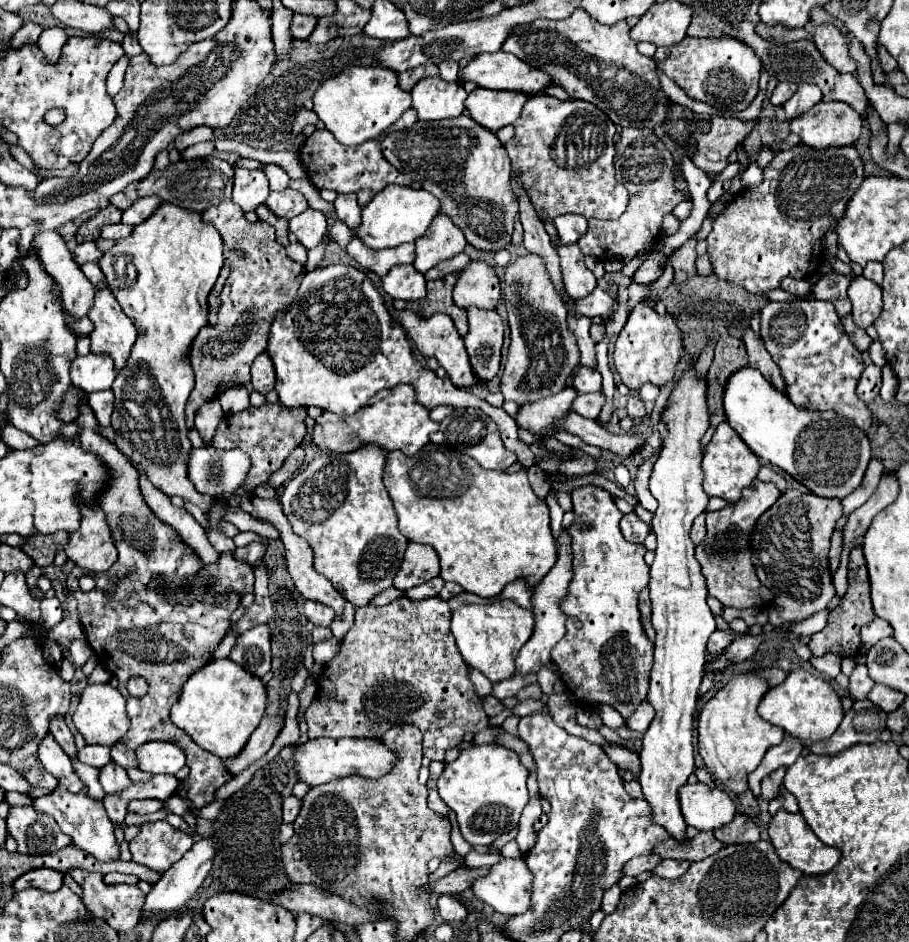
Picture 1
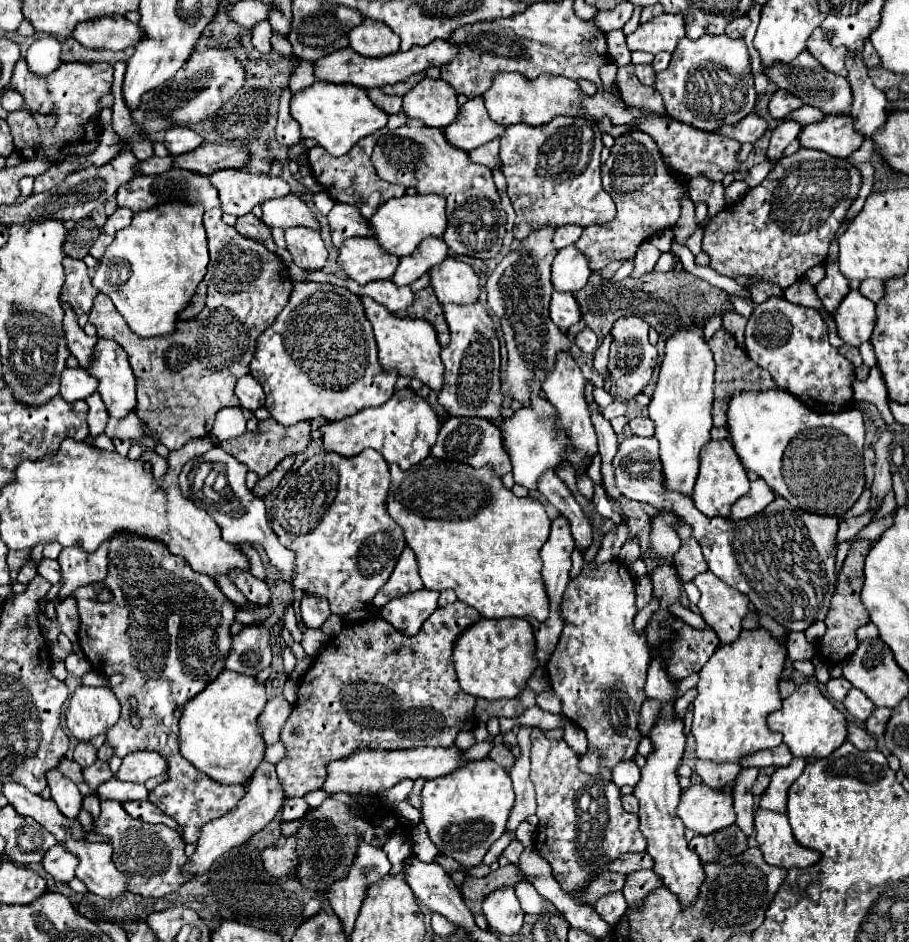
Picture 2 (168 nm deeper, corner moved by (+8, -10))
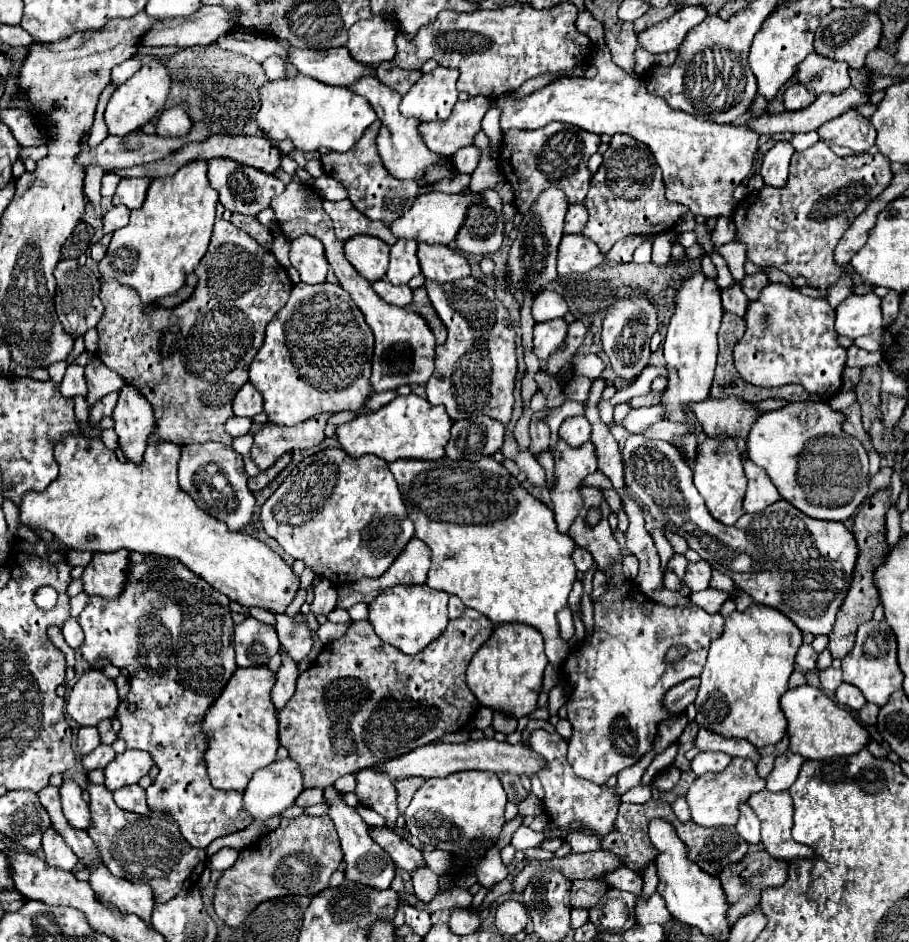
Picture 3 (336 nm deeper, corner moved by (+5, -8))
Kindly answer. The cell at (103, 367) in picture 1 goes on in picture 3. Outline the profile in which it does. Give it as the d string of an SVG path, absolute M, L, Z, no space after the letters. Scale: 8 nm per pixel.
M70 364L66 368L66 374L60 384L60 394L64 398L74 398L74 396L86 396L86 380L84 380L84 368L78 364Z

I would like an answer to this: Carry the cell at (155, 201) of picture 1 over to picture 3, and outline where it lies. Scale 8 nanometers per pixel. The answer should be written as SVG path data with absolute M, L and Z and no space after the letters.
M114 206L110 212L104 214L104 232L112 234L114 230L122 228L128 224L128 216L130 216L130 208L122 208L122 206Z

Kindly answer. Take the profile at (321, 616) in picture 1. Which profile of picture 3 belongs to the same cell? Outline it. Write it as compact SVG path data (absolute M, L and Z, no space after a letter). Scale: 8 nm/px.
M316 578L318 582L312 584L312 592L314 592L314 600L310 604L310 610L314 616L318 614L330 614L334 608L336 608L336 602L338 602L338 592L336 592L336 586L328 580L320 580Z

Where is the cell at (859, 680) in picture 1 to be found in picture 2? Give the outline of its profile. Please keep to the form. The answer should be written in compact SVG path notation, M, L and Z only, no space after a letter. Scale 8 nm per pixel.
M843 676L841 678L831 678L827 682L827 694L829 694L829 698L833 698L837 702L841 702L845 698L845 694L847 694L849 688L851 688L851 684Z

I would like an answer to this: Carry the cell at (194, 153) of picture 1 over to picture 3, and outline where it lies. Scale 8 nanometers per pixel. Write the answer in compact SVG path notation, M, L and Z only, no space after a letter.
M114 172L104 174L104 178L102 178L102 196L112 196L116 192L116 186L118 186L120 180L122 180L122 176L114 176Z

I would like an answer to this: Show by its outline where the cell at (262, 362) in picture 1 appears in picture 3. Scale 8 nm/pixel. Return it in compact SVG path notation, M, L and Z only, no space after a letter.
M248 382L248 384L244 384L238 390L238 394L236 394L234 402L232 402L232 408L234 408L236 416L248 416L248 418L252 418L252 416L256 416L256 414L262 412L262 402L264 402L262 394Z

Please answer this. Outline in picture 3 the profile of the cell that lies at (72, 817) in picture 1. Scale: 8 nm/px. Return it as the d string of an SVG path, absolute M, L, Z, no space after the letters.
M102 862L90 864L88 870L90 886L108 906L118 908L122 914L136 914L150 924L154 900L150 892L152 888L148 888L148 884L132 884L128 880L116 878Z

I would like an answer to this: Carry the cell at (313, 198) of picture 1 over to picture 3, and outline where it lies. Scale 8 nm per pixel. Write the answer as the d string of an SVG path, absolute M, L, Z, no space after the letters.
M216 158L208 162L208 180L212 188L220 194L220 202L224 204L226 210L238 214L250 214L250 216L256 216L260 210L268 208L272 198L282 194L286 188L286 184L280 178L226 158Z

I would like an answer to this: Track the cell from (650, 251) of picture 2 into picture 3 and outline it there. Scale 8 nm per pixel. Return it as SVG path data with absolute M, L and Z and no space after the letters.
M658 234L654 238L654 246L652 246L652 262L658 266L666 266L670 262L670 250L672 250L672 242L668 234Z

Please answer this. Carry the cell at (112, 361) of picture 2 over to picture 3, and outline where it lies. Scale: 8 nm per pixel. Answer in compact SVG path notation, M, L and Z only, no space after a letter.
M126 382L122 386L112 420L118 444L126 458L140 462L148 446L148 436L154 430L154 414L148 400L138 392L138 388L134 388L134 384Z

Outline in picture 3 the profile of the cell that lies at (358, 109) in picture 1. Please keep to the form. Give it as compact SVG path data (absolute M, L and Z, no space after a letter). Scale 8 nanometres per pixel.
M296 76L294 80L274 80L260 90L258 126L274 142L290 138L302 152L318 148L348 152L374 120L376 112L364 96L358 96L350 88L332 88L314 78Z

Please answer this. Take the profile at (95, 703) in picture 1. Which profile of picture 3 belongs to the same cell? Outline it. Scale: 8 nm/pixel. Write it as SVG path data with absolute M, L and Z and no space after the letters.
M88 670L74 684L66 710L78 726L98 726L98 722L116 716L118 702L120 698L114 680L100 670Z

